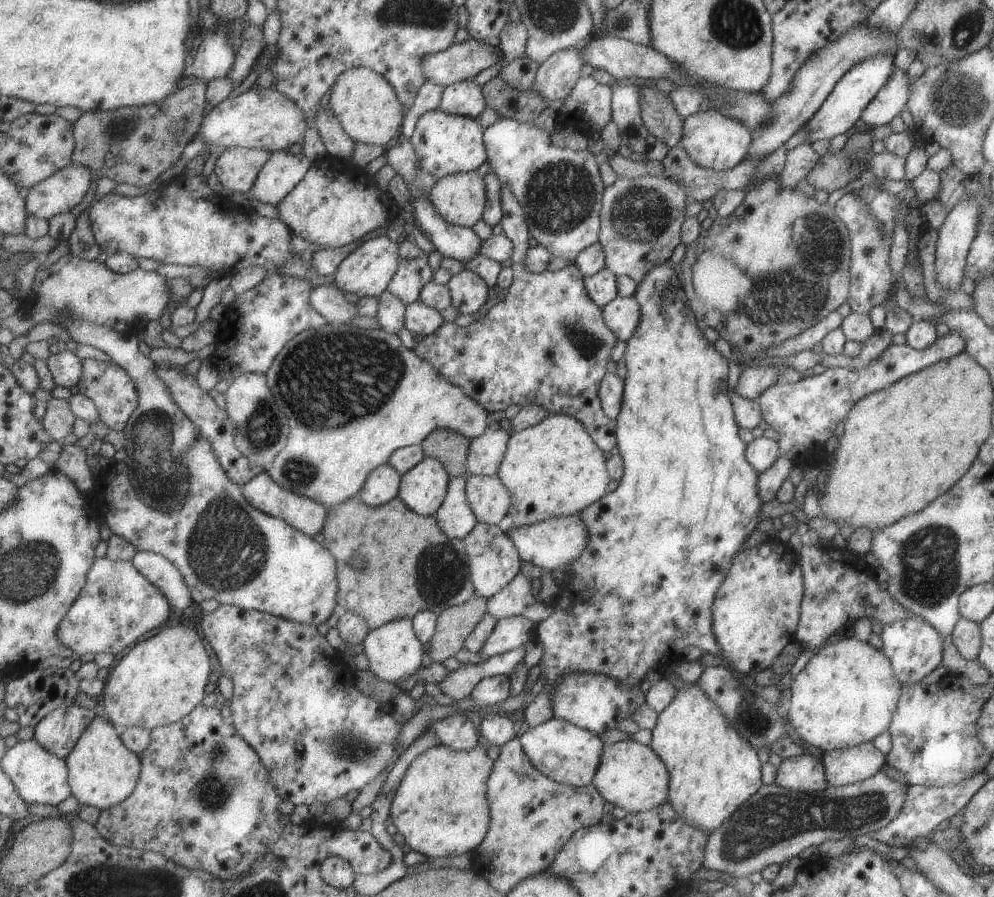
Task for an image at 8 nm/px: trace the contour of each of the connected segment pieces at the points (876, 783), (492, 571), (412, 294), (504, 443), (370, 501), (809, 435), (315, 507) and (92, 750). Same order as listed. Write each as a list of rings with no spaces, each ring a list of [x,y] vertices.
[[[884,763],[880,770],[862,782],[828,787],[820,792],[788,790],[774,783],[762,785],[708,835],[701,868],[720,872],[730,879],[748,878],[773,863],[781,865],[797,857],[805,848],[825,840],[873,834],[889,824],[905,802],[907,785],[889,779],[887,767]]]
[[[480,522],[475,530],[464,539],[464,542],[477,595],[491,599],[503,591],[503,588],[507,588],[520,575],[524,564],[520,556],[520,550],[511,540],[509,533],[503,532],[499,526]]]
[[[409,237],[400,241],[400,262],[400,268],[389,284],[388,291],[409,306],[420,300],[425,286],[433,282],[437,267],[432,265],[429,253]]]
[[[499,428],[472,440],[468,459],[470,475],[497,476],[505,459],[511,433]]]
[[[389,463],[376,469],[362,490],[365,504],[379,508],[400,496],[402,475]]]
[[[951,331],[937,338],[928,348],[921,350],[909,348],[907,344],[889,345],[880,356],[873,358],[861,370],[826,368],[819,375],[807,376],[795,383],[779,380],[765,388],[755,402],[760,407],[761,419],[777,433],[776,442],[780,454],[787,456],[789,462],[802,470],[814,465],[823,466],[826,460],[812,457],[815,448],[825,445],[825,440],[834,433],[837,424],[847,417],[857,400],[931,364],[949,360],[950,357],[964,351],[964,347],[965,342],[961,340],[961,336]]]
[[[267,470],[255,476],[251,482],[242,486],[245,498],[249,500],[259,511],[275,516],[276,518],[288,521],[294,528],[300,529],[301,532],[308,536],[314,537],[317,533],[322,534],[327,518],[329,518],[330,508],[307,496],[301,496],[287,487],[277,484],[268,474]]]
[[[105,715],[97,716],[72,755],[66,761],[69,766],[69,780],[73,796],[80,804],[99,808],[101,811],[116,807],[133,795],[140,784],[142,761],[131,752],[122,740],[121,729]]]

